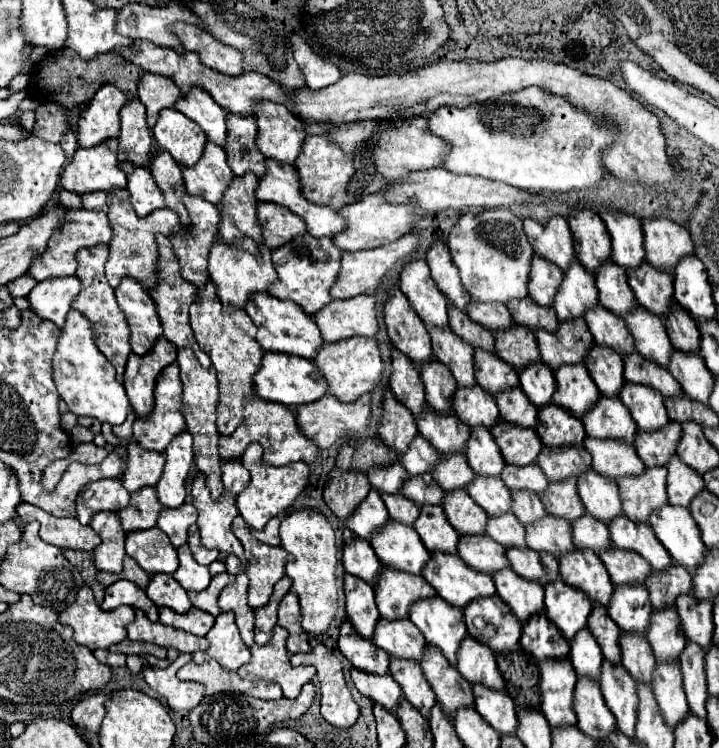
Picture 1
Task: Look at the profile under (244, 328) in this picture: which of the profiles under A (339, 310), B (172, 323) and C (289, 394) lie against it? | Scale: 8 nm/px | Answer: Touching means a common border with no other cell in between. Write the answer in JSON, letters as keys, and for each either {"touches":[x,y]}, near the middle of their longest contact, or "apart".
{"A":"apart","B":{"touches":[193,332]},"C":{"touches":[256,373]}}

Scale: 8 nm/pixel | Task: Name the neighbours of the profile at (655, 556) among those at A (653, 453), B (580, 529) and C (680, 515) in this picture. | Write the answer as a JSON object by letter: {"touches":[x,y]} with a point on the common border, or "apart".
{"A":"apart","B":{"touches":[609,534]},"C":{"touches":[660,542]}}

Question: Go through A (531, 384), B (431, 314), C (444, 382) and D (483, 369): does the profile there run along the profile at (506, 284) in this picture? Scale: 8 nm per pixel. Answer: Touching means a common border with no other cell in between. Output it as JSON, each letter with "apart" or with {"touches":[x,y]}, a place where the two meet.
{"A":"apart","B":"apart","C":"apart","D":"apart"}

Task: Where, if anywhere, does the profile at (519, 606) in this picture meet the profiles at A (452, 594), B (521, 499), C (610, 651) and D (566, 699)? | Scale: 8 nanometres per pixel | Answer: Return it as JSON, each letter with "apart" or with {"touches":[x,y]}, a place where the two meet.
{"A":{"touches":[494,584]},"B":"apart","C":"apart","D":"apart"}

